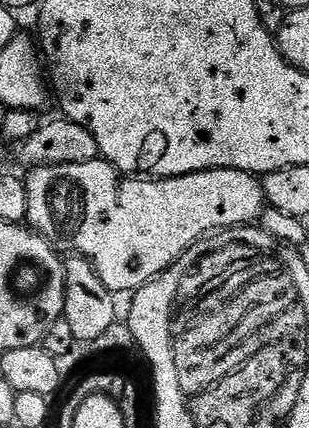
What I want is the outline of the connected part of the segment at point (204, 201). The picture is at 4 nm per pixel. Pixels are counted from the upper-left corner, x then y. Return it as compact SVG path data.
M103 159L90 163L37 165L27 174L24 186L28 196L27 224L45 237L57 250L85 257L96 267L96 274L114 295L131 295L160 277L190 246L213 231L237 229L239 225L259 222L266 208L264 187L255 173L233 169L207 169L181 177L141 179L136 175L122 176Z

